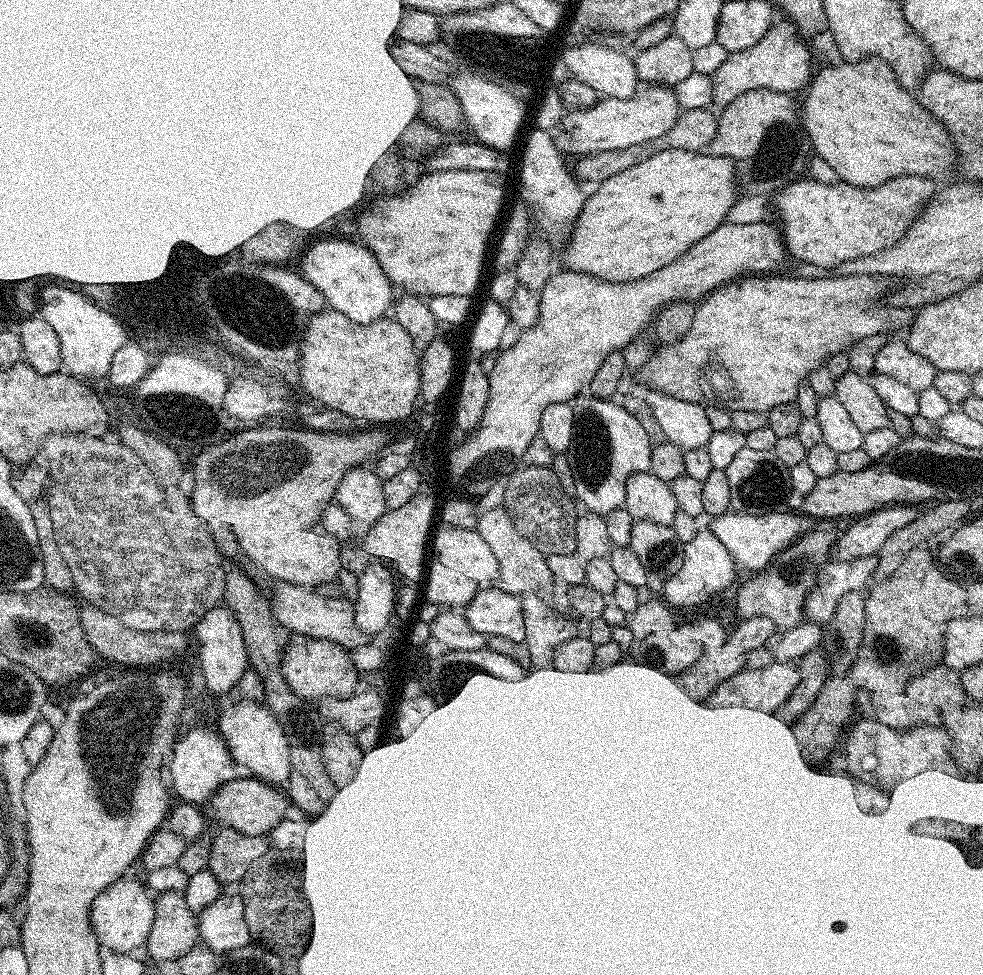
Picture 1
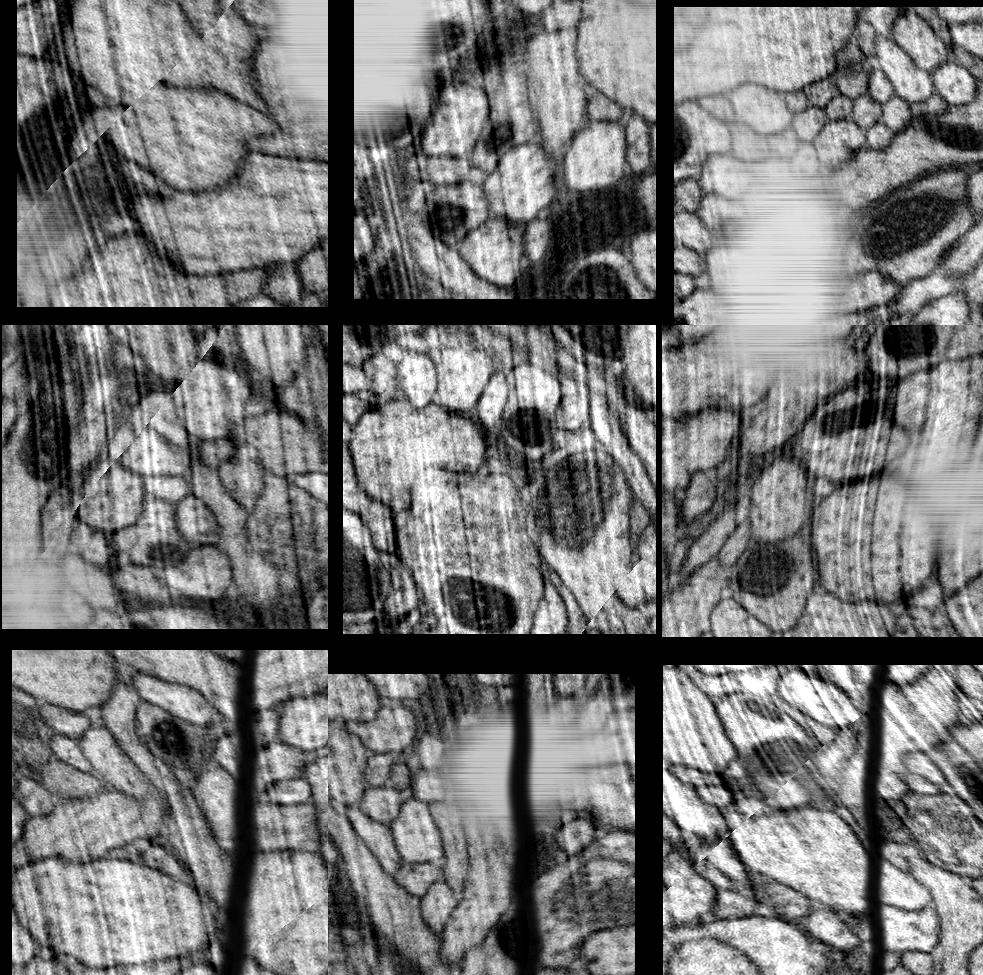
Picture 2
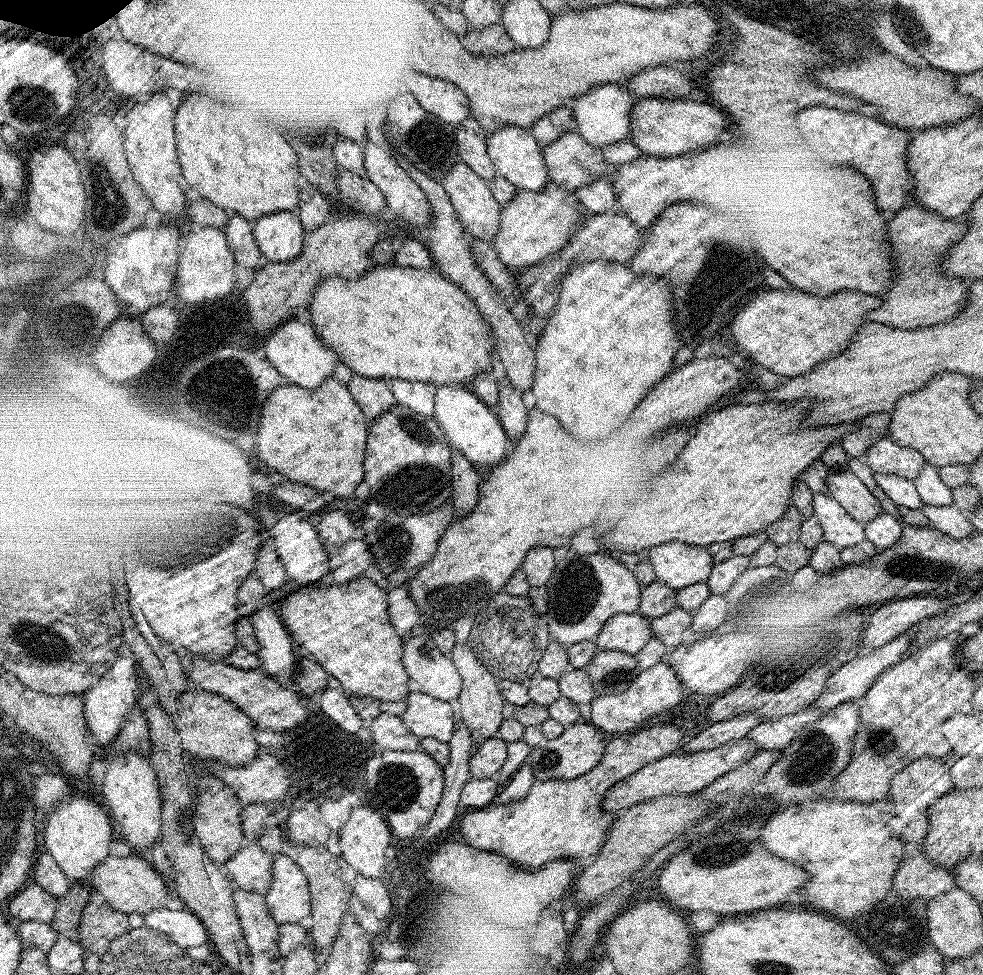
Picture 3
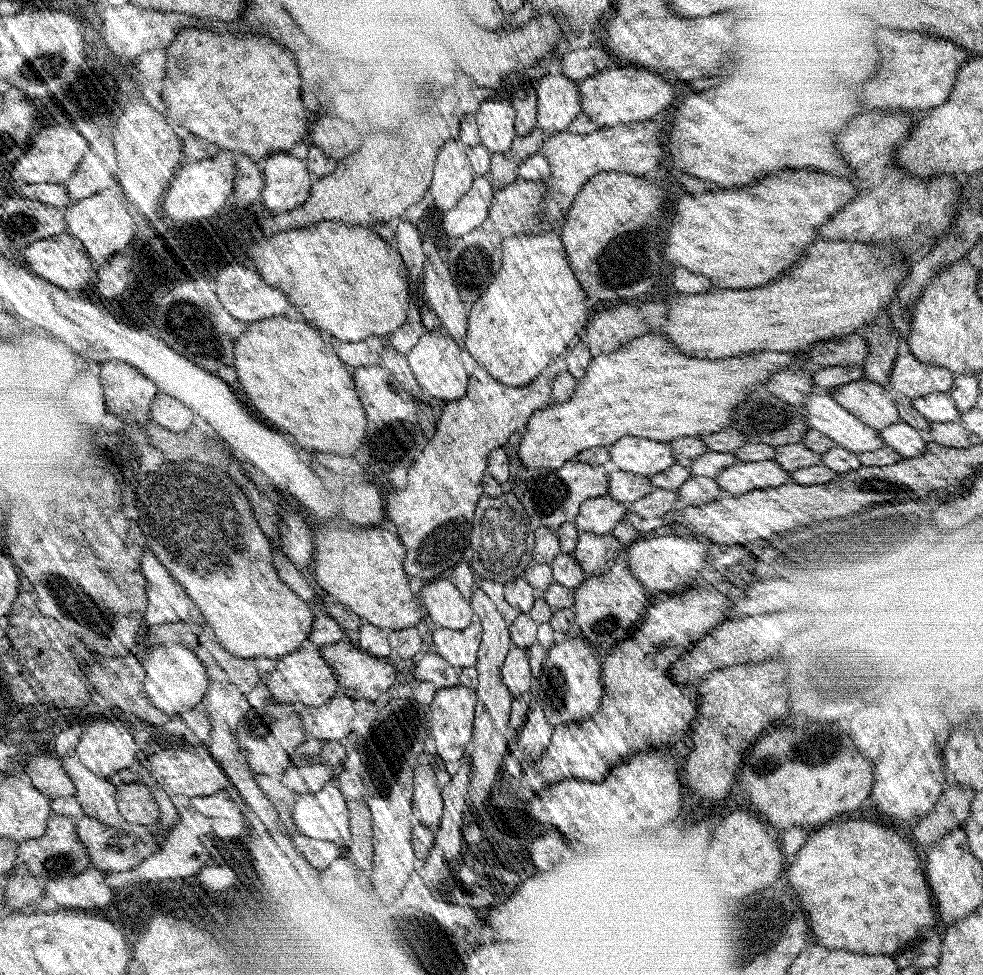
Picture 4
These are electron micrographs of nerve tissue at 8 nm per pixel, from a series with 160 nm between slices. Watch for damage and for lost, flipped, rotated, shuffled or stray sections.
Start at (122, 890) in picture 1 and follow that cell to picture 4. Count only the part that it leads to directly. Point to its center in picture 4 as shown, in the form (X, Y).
(20, 813)

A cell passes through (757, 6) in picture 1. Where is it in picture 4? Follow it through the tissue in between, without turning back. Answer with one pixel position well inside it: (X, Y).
(615, 98)

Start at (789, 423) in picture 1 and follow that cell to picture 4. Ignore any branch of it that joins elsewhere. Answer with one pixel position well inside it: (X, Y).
(770, 421)

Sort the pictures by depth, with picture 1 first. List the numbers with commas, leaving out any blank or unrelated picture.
1, 3, 2, 4

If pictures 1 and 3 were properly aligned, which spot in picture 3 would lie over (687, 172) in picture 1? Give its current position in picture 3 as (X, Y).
(638, 285)

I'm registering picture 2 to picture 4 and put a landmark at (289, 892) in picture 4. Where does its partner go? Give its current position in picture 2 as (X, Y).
(398, 929)

